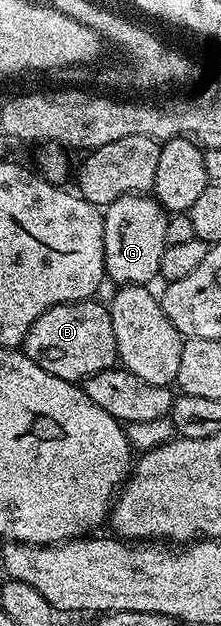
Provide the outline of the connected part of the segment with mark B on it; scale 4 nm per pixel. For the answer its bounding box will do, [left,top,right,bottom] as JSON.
[21,298,119,381]

